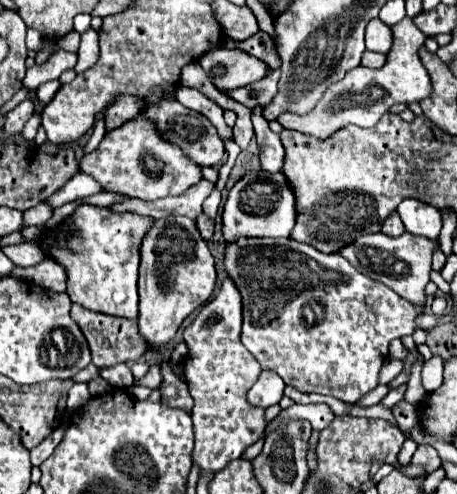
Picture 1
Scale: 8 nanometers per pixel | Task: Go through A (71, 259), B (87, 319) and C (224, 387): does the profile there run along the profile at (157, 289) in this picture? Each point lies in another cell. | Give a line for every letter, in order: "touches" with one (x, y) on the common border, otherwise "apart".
A: touches (138, 269)
B: touches (141, 336)
C: touches (207, 301)

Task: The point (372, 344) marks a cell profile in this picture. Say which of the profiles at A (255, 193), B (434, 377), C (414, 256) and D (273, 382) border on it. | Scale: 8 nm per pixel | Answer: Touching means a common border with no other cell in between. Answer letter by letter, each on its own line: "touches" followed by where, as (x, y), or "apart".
A: touches (251, 236)
B: apart
C: touches (378, 281)
D: touches (276, 373)

